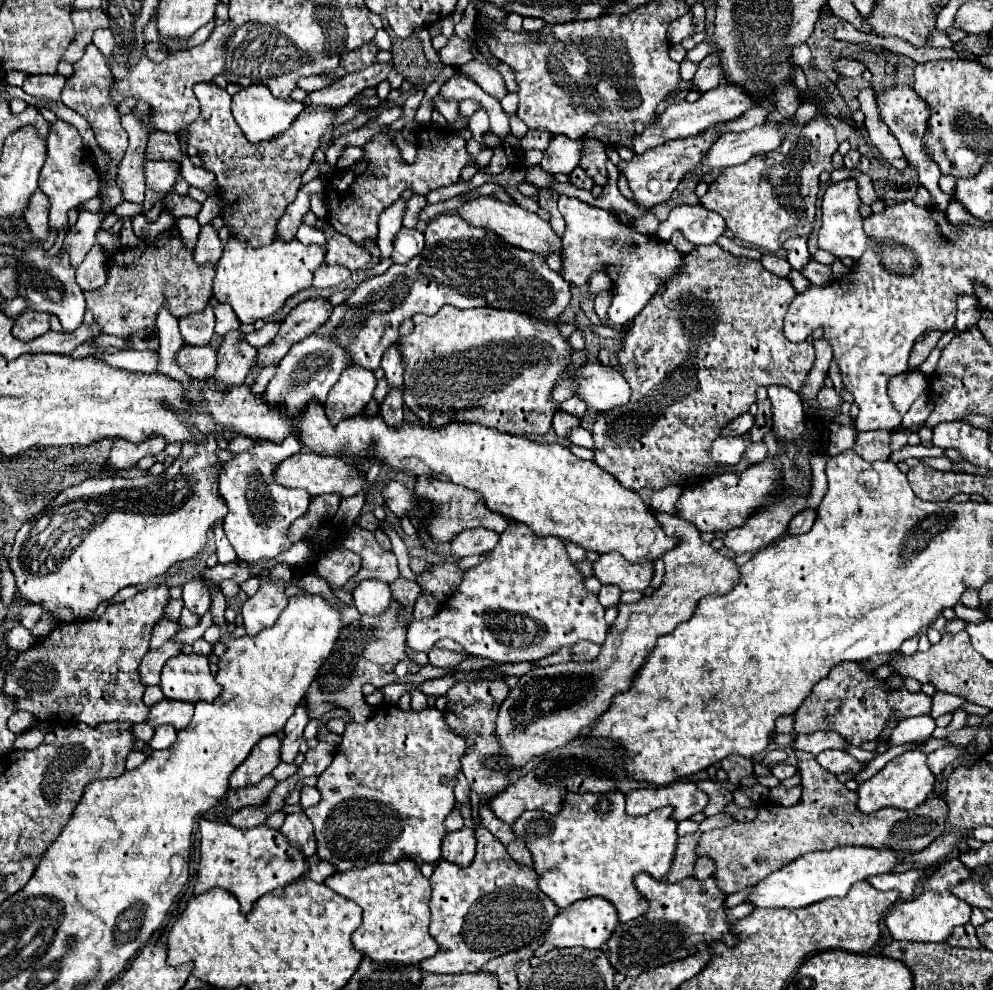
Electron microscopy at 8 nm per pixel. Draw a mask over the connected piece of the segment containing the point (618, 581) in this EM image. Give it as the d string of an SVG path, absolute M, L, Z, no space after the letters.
M609 552L593 562L593 576L601 584L613 584L621 590L643 592L653 578L653 562L631 564L623 560L623 556L619 556L617 552Z

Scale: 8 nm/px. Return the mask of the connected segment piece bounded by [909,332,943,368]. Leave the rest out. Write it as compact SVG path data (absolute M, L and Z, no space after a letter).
M927 332L927 336L921 336L915 342L915 348L911 352L909 368L919 368L925 362L925 358L931 354L931 350L937 346L937 342L939 342L941 336L943 336L943 332Z

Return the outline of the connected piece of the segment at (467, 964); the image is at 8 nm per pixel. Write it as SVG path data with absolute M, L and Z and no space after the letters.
M483 826L475 828L477 838L477 854L471 866L461 868L451 862L441 862L435 866L433 876L429 878L433 896L431 896L431 926L429 934L439 944L439 952L423 962L419 962L419 968L423 972L431 974L469 974L479 972L485 962L489 962L495 956L507 954L511 950L519 950L527 944L539 942L543 938L543 932L549 928L551 920L557 916L559 908L555 902L551 902L543 892L537 888L537 872L529 866L521 866L511 860L503 844L491 836L491 832Z

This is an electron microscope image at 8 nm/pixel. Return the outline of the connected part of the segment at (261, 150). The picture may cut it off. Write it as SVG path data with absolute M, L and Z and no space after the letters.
M201 82L193 86L195 96L201 104L201 114L189 124L187 144L199 150L203 168L215 174L217 196L221 198L221 212L225 226L231 228L231 236L237 240L251 242L253 248L271 244L275 238L275 224L291 204L301 188L301 174L313 162L313 152L319 148L319 140L325 132L333 130L331 108L319 108L317 112L301 112L287 132L251 144L243 136L237 122L231 118L231 96L225 88L213 82Z

